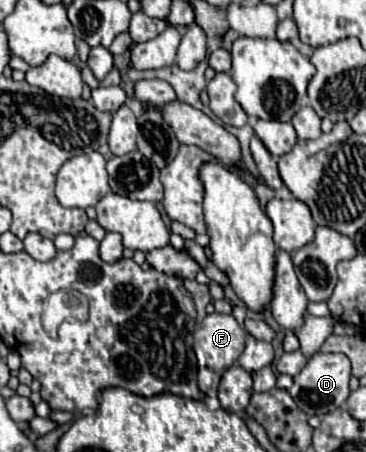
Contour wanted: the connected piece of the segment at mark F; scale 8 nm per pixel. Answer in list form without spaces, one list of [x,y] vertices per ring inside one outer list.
[[[221,313],[207,315],[201,327],[193,332],[193,338],[197,373],[198,369],[208,367],[220,376],[220,380],[223,371],[239,359],[245,345],[243,327],[233,319],[233,315]]]

